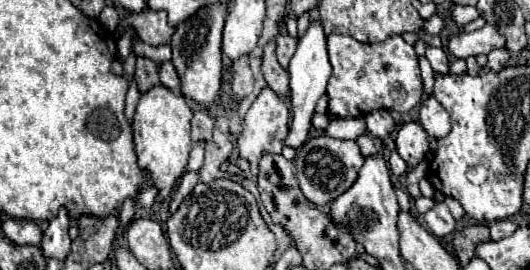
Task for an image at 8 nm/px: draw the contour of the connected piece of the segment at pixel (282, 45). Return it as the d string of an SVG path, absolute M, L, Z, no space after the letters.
M279 33L277 35L277 39L275 39L275 43L277 43L277 59L279 59L279 63L281 63L281 67L289 67L289 61L291 61L291 57L293 57L293 53L295 53L295 47L297 47L297 39L295 37L291 37L289 33Z

